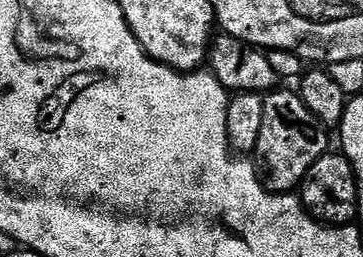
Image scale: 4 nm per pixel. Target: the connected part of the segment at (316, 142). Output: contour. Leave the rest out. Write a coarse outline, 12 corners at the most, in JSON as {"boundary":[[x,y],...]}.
{"boundary":[[284,87],[263,103],[255,150],[271,193],[296,190],[330,148],[326,126]]}

